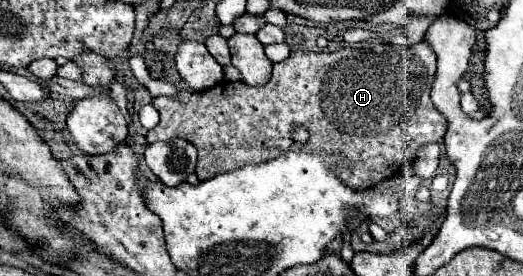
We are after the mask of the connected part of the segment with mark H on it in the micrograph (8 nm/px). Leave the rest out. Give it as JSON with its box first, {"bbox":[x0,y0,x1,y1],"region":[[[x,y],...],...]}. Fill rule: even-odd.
{"bbox":[145,41,447,189],"region":[[[425,41],[401,53],[401,47],[387,47],[373,43],[365,47],[343,47],[333,53],[309,53],[293,51],[285,61],[273,65],[271,79],[263,87],[251,87],[245,83],[221,81],[219,85],[189,93],[179,91],[173,97],[155,97],[151,103],[161,115],[161,121],[151,129],[145,139],[147,143],[167,139],[187,139],[199,151],[195,175],[199,181],[211,179],[225,171],[233,171],[247,163],[263,163],[279,157],[279,153],[291,151],[341,151],[351,157],[353,167],[339,171],[345,185],[353,189],[367,189],[377,181],[397,175],[405,165],[417,159],[417,151],[423,145],[439,143],[445,137],[447,121],[433,107],[429,99],[431,83],[435,75],[435,53]],[[293,127],[305,127],[309,131],[307,143],[295,143],[291,139]]]}

